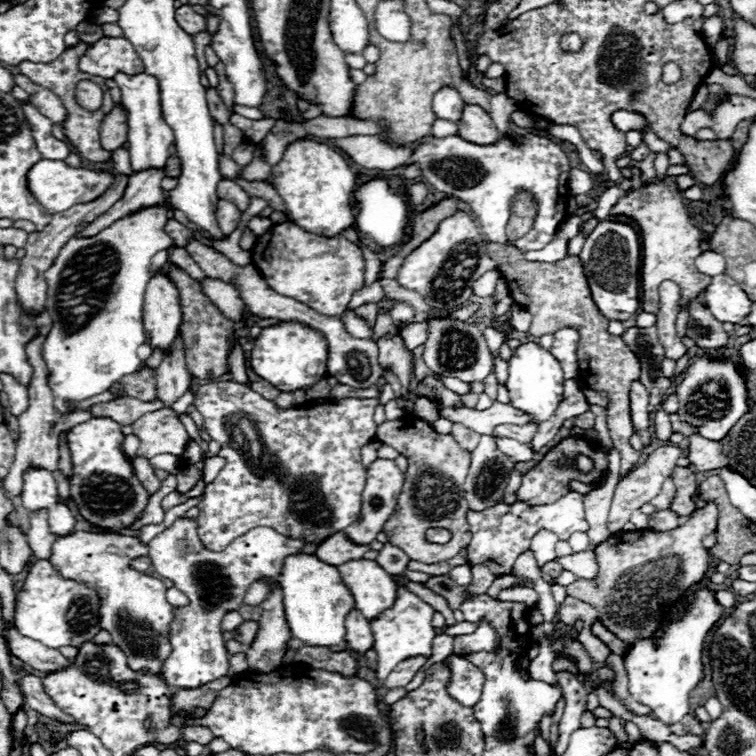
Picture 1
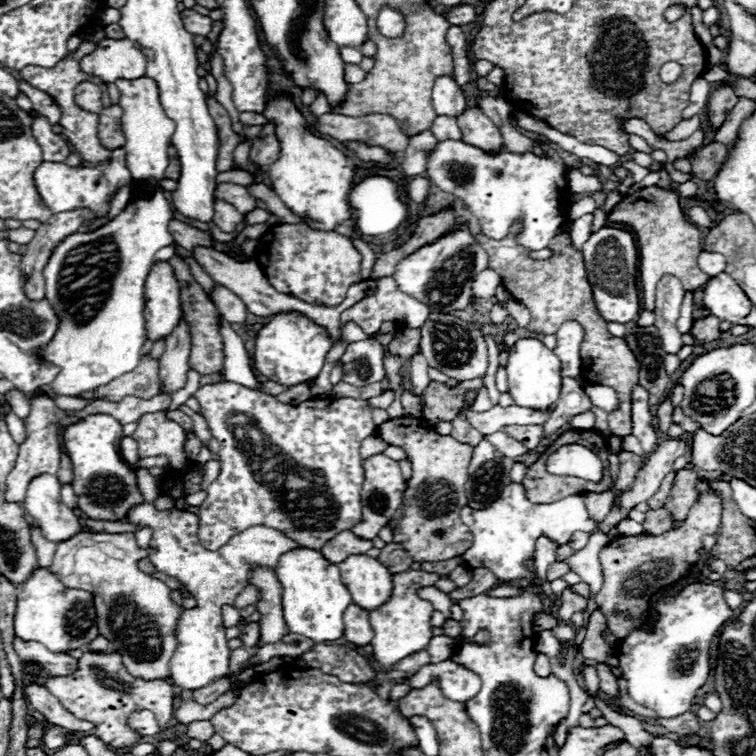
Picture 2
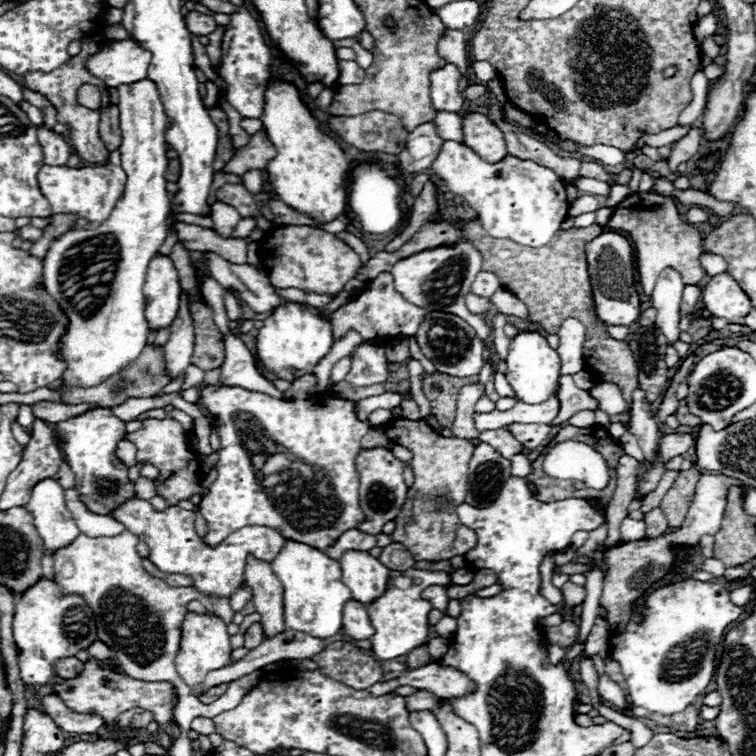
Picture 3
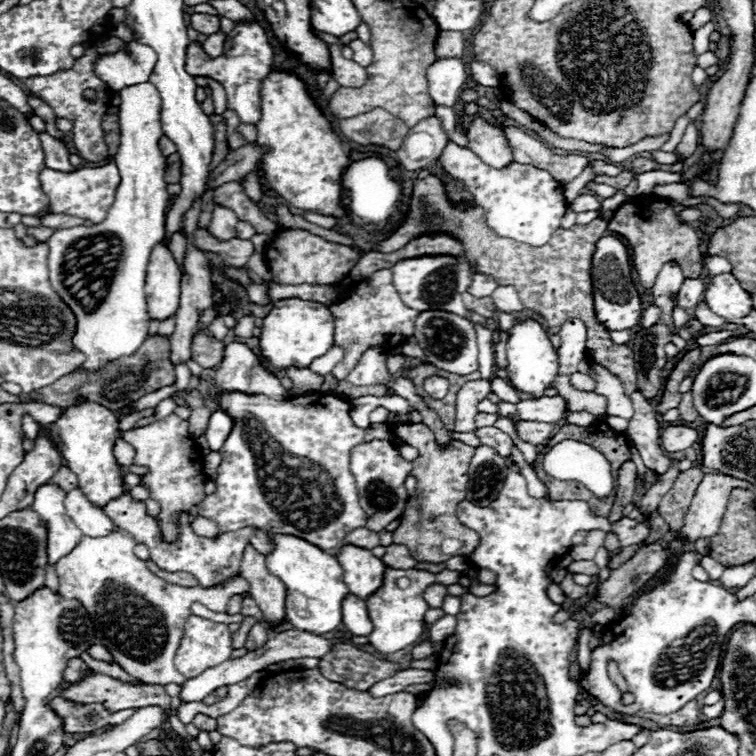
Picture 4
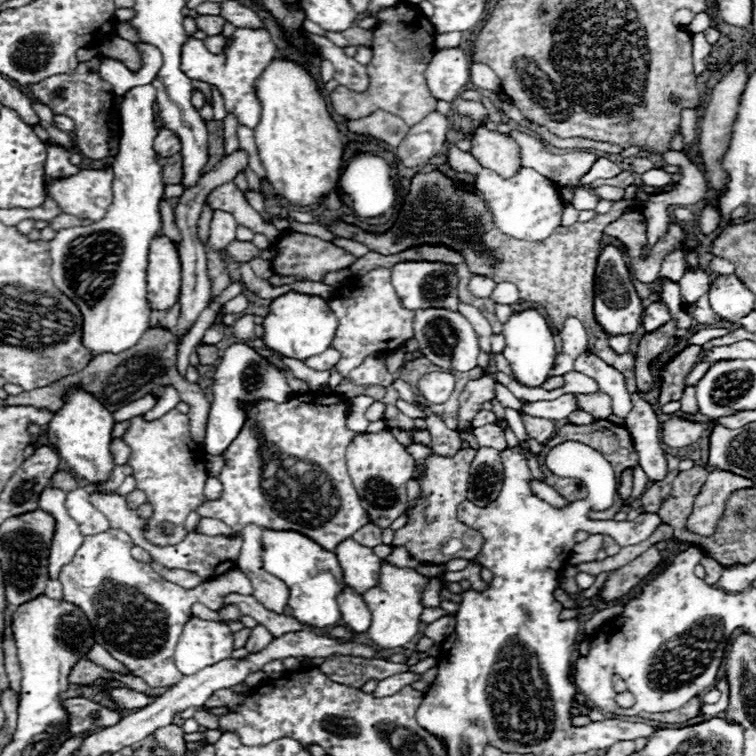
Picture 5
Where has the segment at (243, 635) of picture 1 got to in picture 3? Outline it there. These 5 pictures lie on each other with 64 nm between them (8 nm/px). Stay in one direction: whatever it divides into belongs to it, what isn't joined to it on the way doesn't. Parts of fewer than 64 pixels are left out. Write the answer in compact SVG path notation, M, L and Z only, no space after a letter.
M256 622L256 624L252 624L250 628L248 628L248 632L244 634L244 648L248 648L248 650L252 650L252 648L256 648L256 646L260 646L262 642L264 642L264 628L262 628L262 624L260 622Z

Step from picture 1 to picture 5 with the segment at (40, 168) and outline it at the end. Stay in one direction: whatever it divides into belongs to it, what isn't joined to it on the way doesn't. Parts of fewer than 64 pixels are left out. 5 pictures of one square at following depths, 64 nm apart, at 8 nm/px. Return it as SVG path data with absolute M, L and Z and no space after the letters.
M112 168L80 170L76 176L54 180L48 192L66 214L98 222L106 216L108 206L112 204L112 178Z

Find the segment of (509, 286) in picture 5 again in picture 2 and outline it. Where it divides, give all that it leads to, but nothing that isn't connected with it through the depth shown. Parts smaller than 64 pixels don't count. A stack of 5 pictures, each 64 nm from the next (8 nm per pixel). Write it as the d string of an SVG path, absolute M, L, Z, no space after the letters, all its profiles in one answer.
M510 298L510 300L506 300L506 302L502 304L502 308L508 310L508 314L518 322L518 326L522 326L522 328L528 326L528 322L530 322L530 310L528 310L522 302Z

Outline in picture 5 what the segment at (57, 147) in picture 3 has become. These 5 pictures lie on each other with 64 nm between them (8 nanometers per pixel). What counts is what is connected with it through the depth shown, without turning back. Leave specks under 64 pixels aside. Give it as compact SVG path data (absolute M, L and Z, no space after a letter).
M46 144L48 146L48 156L46 156L46 172L44 172L44 180L52 180L52 178L64 178L64 176L74 176L80 172L78 166L74 166L70 162L70 152L56 146L56 144Z

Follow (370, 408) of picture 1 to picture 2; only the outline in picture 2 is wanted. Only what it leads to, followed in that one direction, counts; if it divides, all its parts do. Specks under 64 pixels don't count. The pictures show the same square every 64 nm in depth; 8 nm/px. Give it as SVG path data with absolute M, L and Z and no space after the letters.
M232 382L200 386L196 392L200 412L208 420L212 436L220 442L220 474L208 486L206 500L198 506L200 512L200 542L208 550L218 550L236 532L248 526L270 526L300 546L320 550L336 534L350 530L362 520L360 486L364 482L360 442L376 432L372 408L364 400L354 398L314 398L296 406L278 402L258 390L244 388Z

